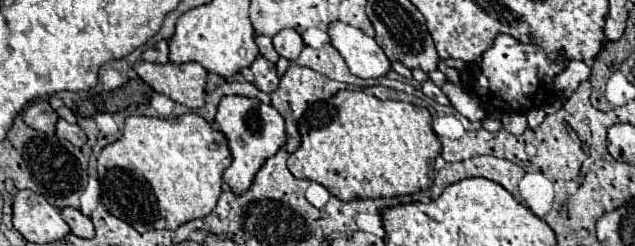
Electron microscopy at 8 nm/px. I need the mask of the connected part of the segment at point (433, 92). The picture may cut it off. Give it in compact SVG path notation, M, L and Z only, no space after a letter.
M428 80L428 82L424 82L422 84L422 92L428 96L428 98L432 98L432 100L436 100L438 104L444 104L444 106L448 106L450 104L450 100L444 96L444 92L432 82L432 80Z

